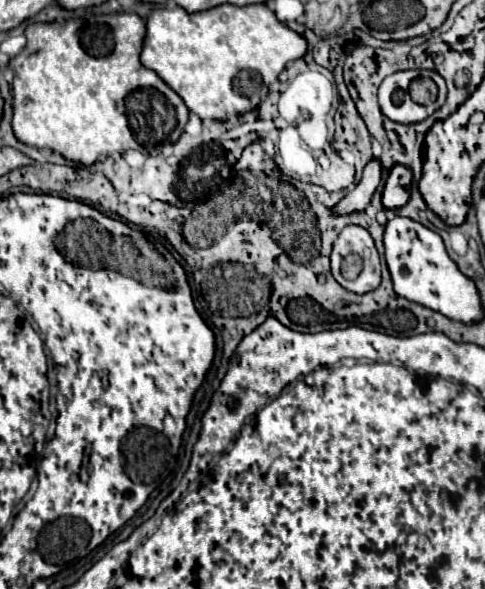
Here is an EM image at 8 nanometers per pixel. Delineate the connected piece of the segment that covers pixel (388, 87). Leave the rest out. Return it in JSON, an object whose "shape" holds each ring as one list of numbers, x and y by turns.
{"shape":[[398,71,382,81,382,85,378,89,378,103,380,103,382,113,388,119,392,119,396,123,404,123,404,125,418,123,418,121,424,121,426,117,430,117,446,101,446,99,442,99,442,101,436,99,430,107,416,105,408,95,408,85,416,77,418,77,418,71]]}

